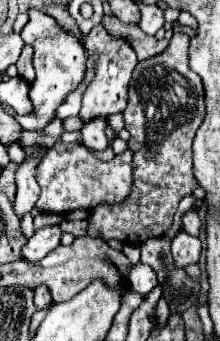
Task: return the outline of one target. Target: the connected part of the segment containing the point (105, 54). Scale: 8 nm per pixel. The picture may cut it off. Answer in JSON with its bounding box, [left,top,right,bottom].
[79,25,137,121]

